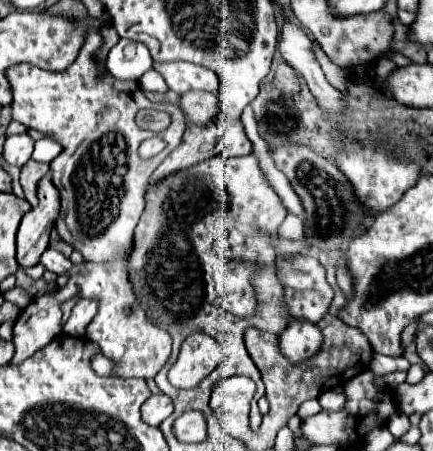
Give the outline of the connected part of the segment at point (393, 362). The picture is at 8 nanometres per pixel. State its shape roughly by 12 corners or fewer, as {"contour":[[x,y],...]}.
{"contour":[[374,354],[372,370],[390,374],[408,370],[406,356]]}

